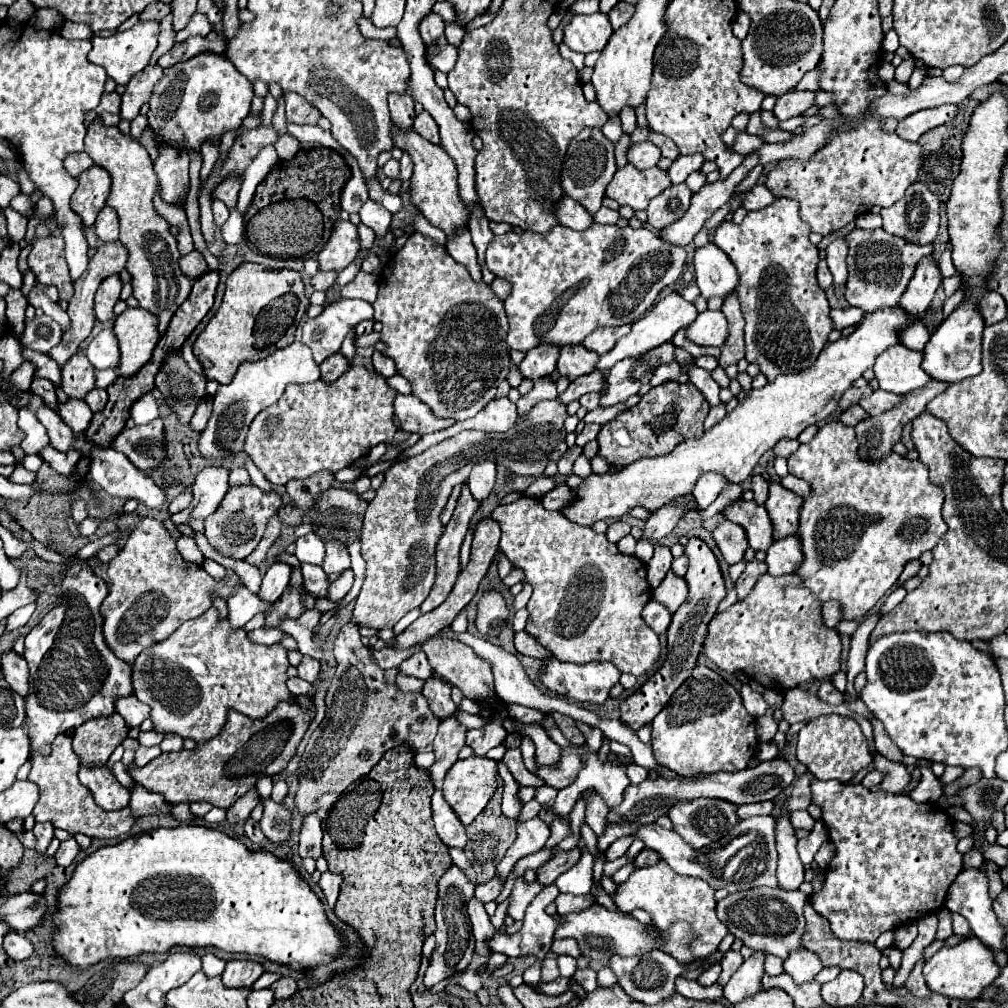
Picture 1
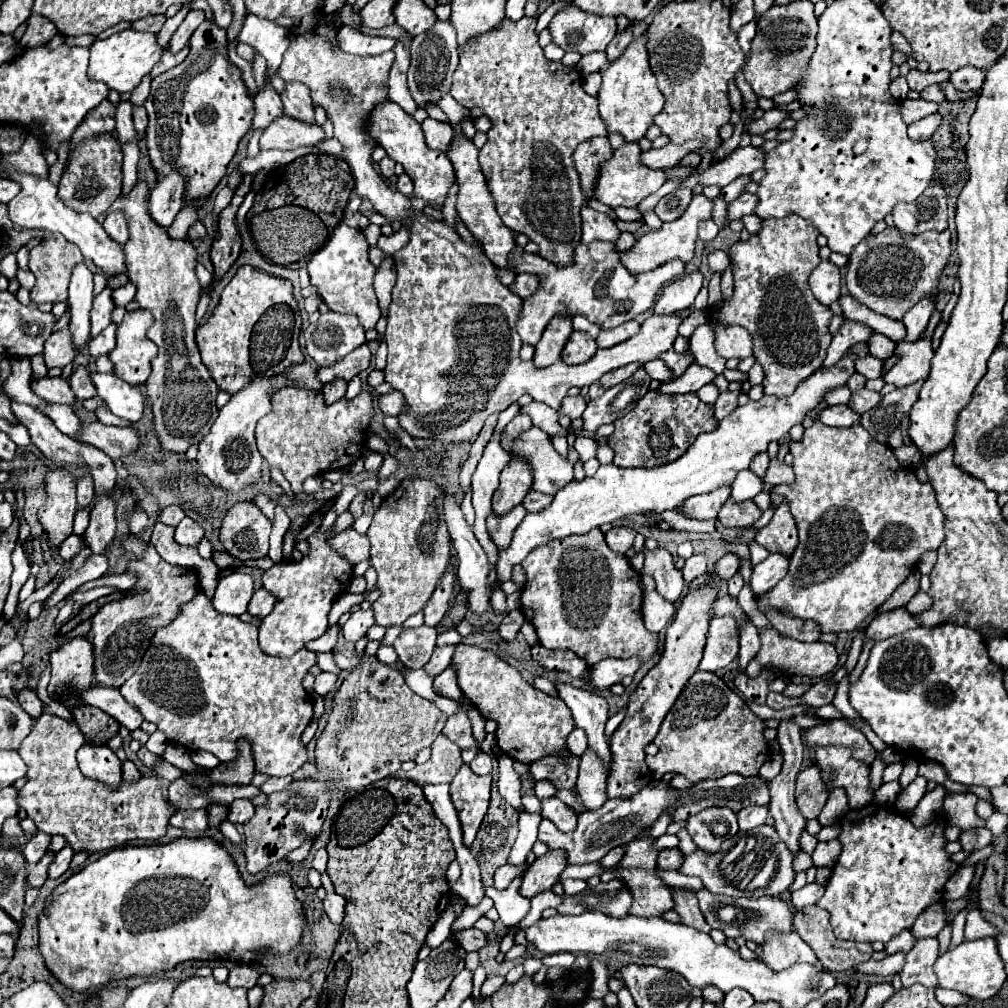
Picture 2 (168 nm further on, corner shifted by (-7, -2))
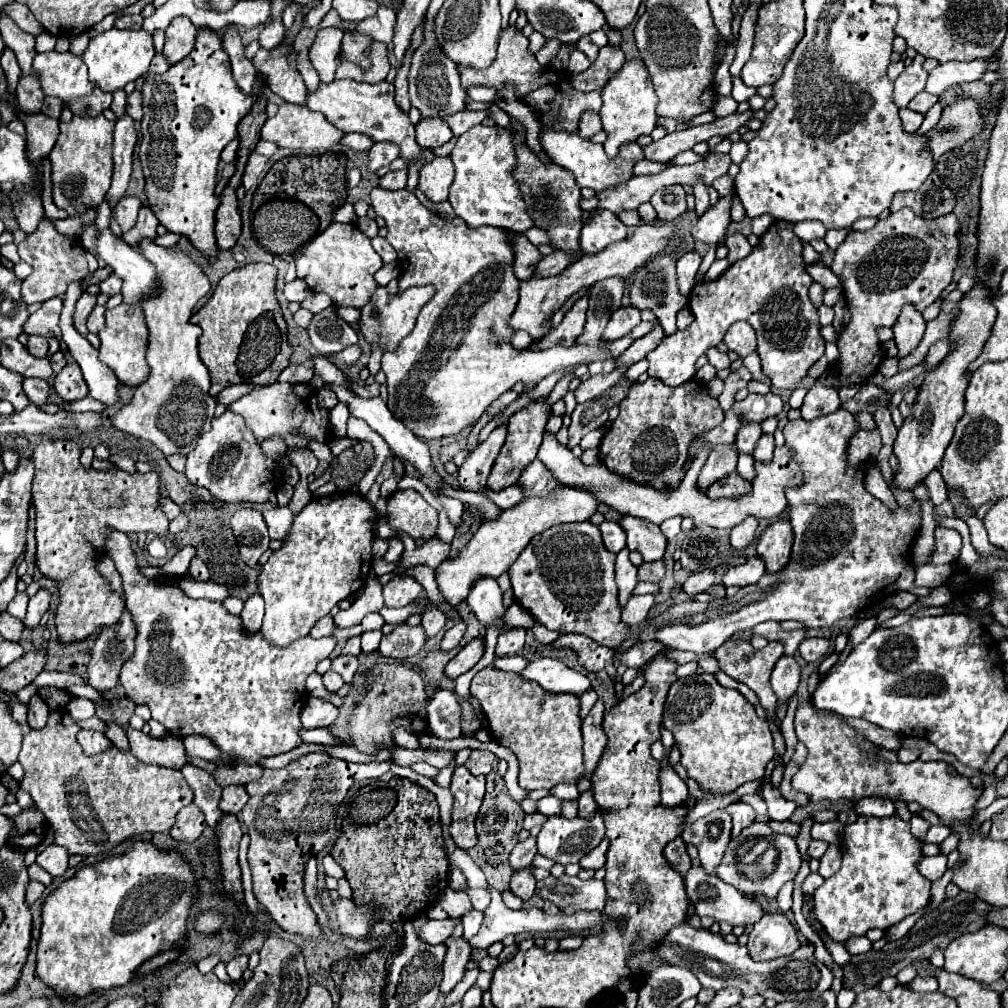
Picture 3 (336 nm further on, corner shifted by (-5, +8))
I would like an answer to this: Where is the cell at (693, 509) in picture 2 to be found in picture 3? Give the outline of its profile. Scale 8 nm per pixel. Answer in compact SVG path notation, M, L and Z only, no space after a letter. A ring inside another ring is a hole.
M720 446L720 450L712 450L700 476L698 476L698 488L708 490L714 482L726 478L730 472L736 470L736 450L728 450L728 446Z

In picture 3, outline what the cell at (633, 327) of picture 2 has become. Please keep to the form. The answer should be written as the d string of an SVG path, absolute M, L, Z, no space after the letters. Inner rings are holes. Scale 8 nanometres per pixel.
M626 306L626 308L620 308L612 314L606 330L604 330L604 340L608 342L614 342L622 336L626 336L634 326L640 324L640 312L638 308L634 306Z

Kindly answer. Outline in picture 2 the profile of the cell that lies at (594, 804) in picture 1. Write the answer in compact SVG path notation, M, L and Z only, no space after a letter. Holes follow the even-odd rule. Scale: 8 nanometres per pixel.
M588 748L580 756L580 776L576 782L576 792L588 810L596 810L608 800L606 778L608 772L606 768L602 768L602 760L598 760L598 754Z

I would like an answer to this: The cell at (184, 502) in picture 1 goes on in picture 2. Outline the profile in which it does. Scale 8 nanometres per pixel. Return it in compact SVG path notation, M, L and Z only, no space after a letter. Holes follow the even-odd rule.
M166 506L160 512L160 522L168 526L176 526L184 518L184 510L180 506Z

